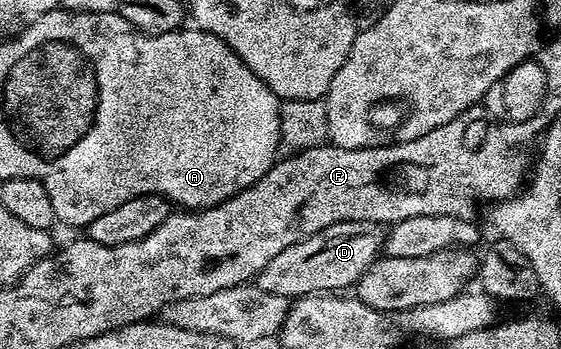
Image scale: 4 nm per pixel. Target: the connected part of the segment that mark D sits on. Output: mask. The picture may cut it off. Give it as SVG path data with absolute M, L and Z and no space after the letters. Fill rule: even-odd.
M342 221L336 225L325 227L325 231L317 231L317 235L306 237L304 241L298 241L277 259L273 259L255 276L253 284L266 293L276 293L288 299L298 299L312 295L331 295L336 291L347 291L350 287L358 286L359 281L365 275L365 271L371 267L374 261L378 261L384 252L387 243L387 229L377 221Z

